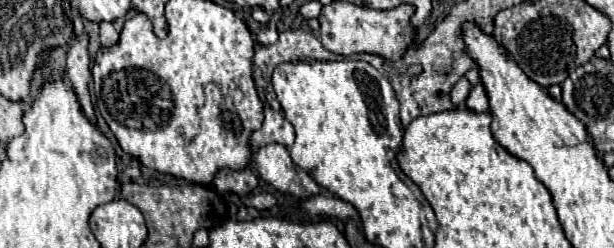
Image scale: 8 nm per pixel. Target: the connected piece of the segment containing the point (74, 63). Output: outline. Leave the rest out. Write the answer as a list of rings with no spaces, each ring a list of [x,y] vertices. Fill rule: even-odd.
[[[75,36],[71,42],[71,48],[67,52],[67,82],[77,94],[77,100],[81,104],[81,112],[89,118],[89,122],[97,124],[91,96],[89,96],[89,80],[91,80],[91,60],[87,52],[87,36]]]

